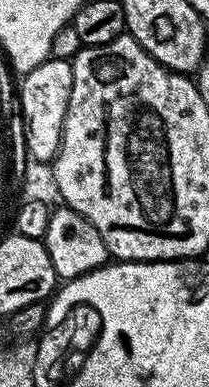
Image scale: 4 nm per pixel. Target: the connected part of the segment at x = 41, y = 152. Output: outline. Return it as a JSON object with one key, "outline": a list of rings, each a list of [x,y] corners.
{"outline":[[[48,58],[37,69],[24,74],[21,85],[21,111],[25,125],[25,141],[30,158],[52,162],[63,136],[65,110],[72,95],[73,73],[70,60]]]}

